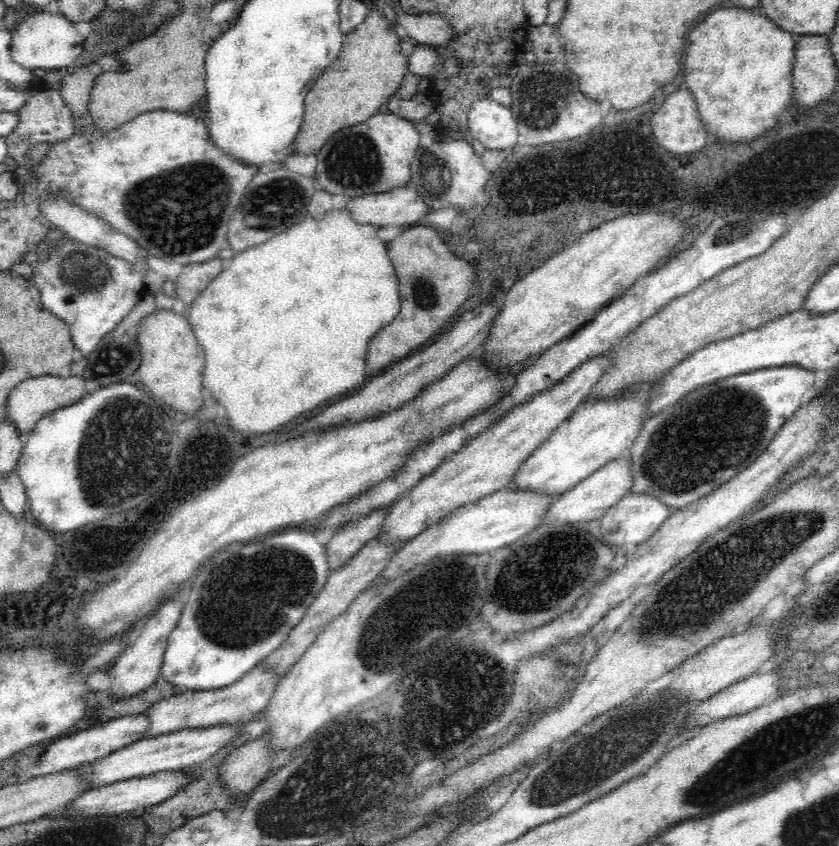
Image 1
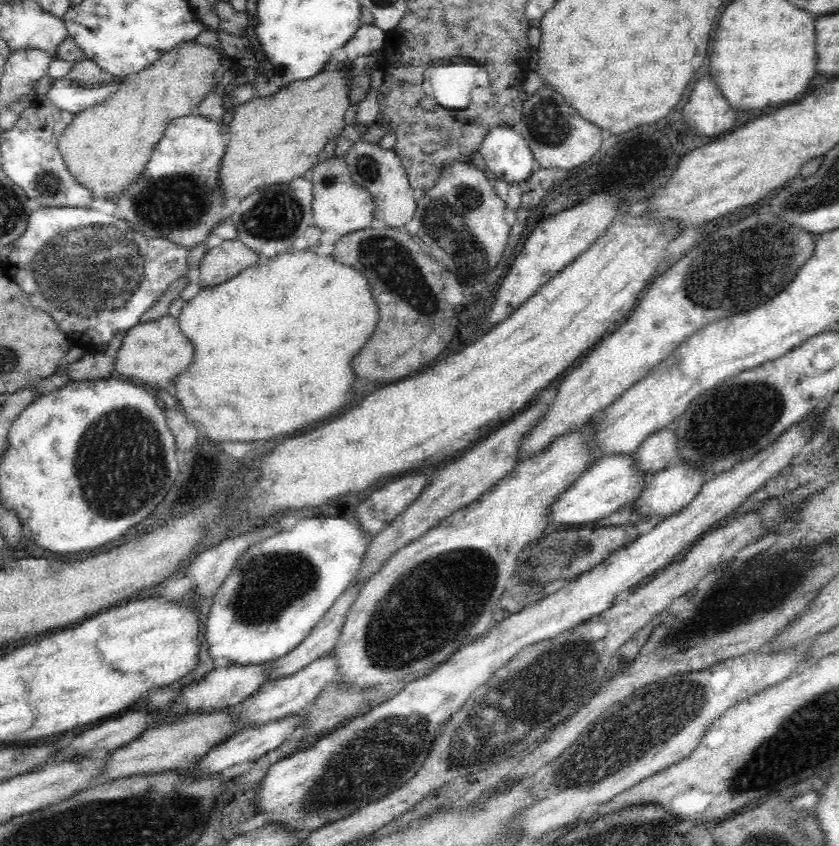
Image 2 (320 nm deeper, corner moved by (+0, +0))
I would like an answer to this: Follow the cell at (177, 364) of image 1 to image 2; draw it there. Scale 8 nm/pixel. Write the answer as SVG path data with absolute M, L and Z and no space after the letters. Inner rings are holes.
M168 314L153 321L138 323L123 337L122 345L114 360L114 370L128 379L150 384L154 388L172 388L174 378L182 374L194 356L193 345L178 326L177 318Z

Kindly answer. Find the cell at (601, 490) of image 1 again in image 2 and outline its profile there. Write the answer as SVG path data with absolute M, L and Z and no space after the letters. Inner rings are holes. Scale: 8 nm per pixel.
M669 427L660 428L641 442L636 452L635 462L641 472L656 474L667 467L667 464L675 457L676 440L674 431Z

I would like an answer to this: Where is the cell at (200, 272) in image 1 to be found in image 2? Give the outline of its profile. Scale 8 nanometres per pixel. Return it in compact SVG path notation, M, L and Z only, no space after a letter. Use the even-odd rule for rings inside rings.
M240 239L225 240L201 260L195 277L200 286L214 287L235 277L242 269L260 263L262 257Z

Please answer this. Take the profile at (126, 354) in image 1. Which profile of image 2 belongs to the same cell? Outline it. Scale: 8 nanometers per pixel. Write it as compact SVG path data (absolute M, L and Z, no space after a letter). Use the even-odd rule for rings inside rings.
M104 353L84 355L66 368L68 382L111 377L114 364L114 358Z

